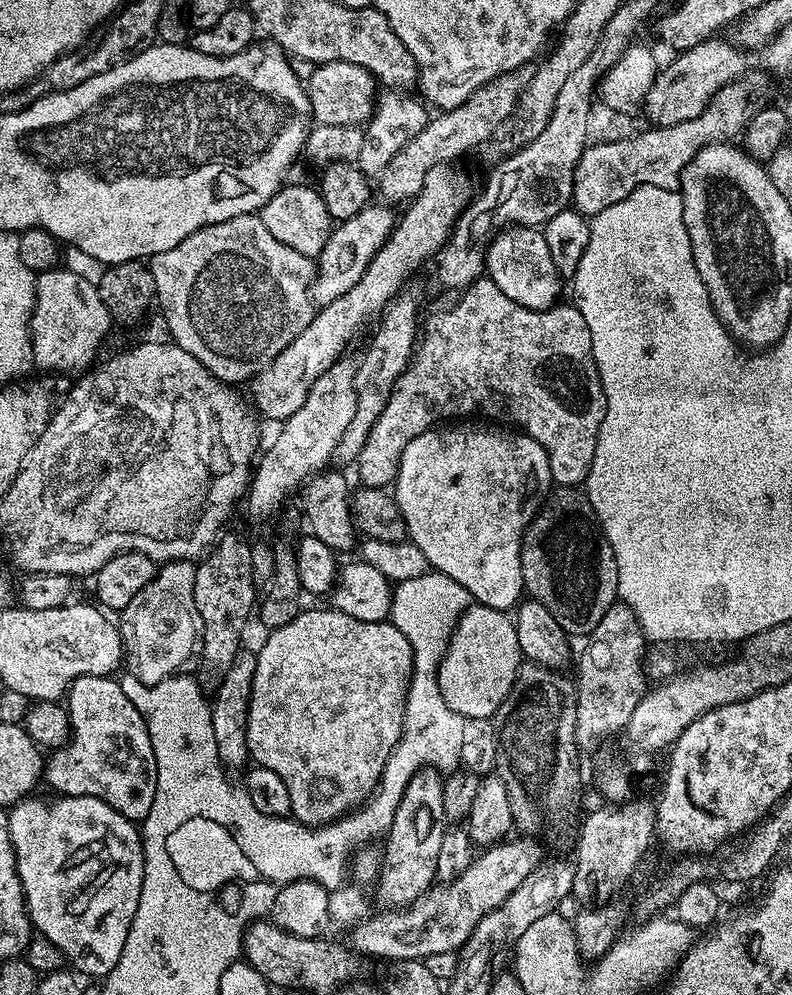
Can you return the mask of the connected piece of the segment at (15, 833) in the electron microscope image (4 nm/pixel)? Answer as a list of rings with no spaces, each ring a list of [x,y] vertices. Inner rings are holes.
[[[56,794],[51,798],[53,800],[25,798],[11,805],[8,812],[8,829],[16,855],[18,878],[24,891],[24,904],[33,929],[39,935],[50,938],[77,973],[85,972],[88,976],[103,978],[111,974],[114,966],[118,966],[122,946],[126,946],[126,934],[130,934],[130,926],[138,910],[144,881],[142,832],[133,821],[93,796]]]

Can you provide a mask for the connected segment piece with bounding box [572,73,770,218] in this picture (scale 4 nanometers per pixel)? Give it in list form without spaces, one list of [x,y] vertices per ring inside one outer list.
[[[749,73],[723,87],[713,97],[708,108],[690,121],[678,122],[677,125],[665,128],[648,126],[645,132],[637,131],[635,135],[622,138],[621,141],[589,143],[574,174],[572,204],[575,211],[583,212],[585,217],[591,218],[614,206],[614,202],[622,202],[622,198],[642,186],[677,191],[686,166],[698,154],[698,150],[707,144],[735,141],[751,119],[763,108],[769,107],[769,104],[767,80],[760,74]]]

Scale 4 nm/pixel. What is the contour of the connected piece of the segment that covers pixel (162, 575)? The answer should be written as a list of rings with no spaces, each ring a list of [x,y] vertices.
[[[169,560],[157,571],[153,580],[148,583],[136,597],[130,601],[130,606],[126,606],[118,613],[118,627],[120,630],[120,642],[124,645],[124,660],[126,661],[127,671],[134,674],[134,678],[138,678],[144,684],[157,684],[165,680],[167,676],[177,675],[181,671],[180,668],[192,656],[192,651],[197,651],[198,637],[201,635],[200,631],[200,617],[196,614],[196,607],[194,606],[194,578],[196,577],[196,564],[190,560]]]

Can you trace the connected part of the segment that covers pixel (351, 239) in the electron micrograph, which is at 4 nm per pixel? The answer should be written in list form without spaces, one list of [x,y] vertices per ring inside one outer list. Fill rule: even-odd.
[[[374,202],[364,207],[354,217],[343,220],[333,227],[322,254],[316,258],[316,276],[312,280],[311,288],[313,305],[320,308],[329,305],[335,298],[346,294],[347,290],[358,284],[374,254],[392,235],[396,225],[396,214],[393,212],[395,211],[391,207]]]

